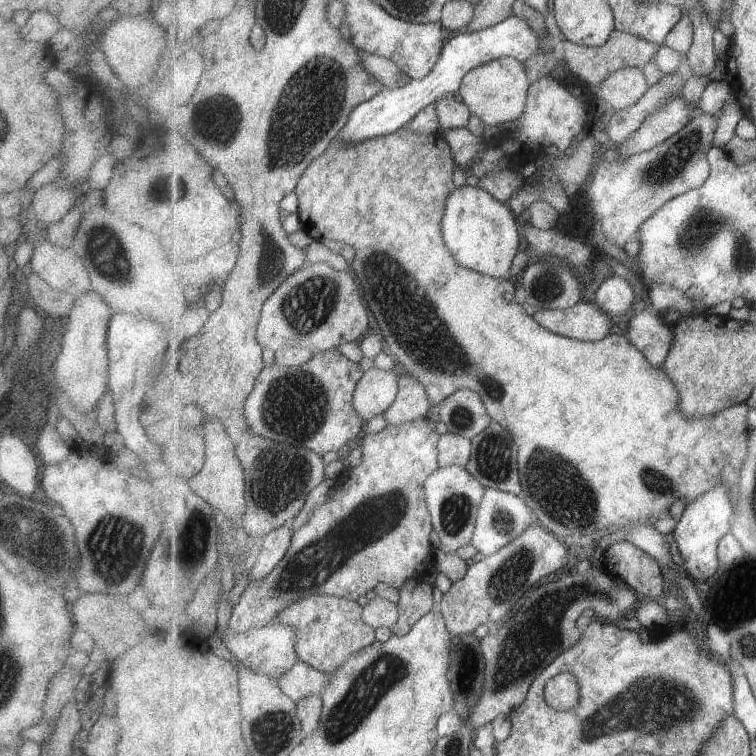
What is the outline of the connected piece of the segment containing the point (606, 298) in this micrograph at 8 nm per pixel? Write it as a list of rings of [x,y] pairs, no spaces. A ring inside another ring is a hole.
[[[619,275],[603,281],[595,293],[595,303],[609,316],[623,316],[636,301],[635,290]]]

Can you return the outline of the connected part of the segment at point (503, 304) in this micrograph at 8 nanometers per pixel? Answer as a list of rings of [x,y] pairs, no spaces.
[[[407,126],[379,138],[371,138],[359,144],[345,144],[341,138],[336,137],[332,144],[310,165],[303,173],[296,186],[296,196],[299,202],[299,213],[303,217],[304,230],[309,236],[323,242],[335,240],[351,245],[357,250],[355,258],[355,272],[358,282],[362,287],[364,300],[373,318],[380,328],[380,332],[387,343],[387,353],[392,354],[395,365],[404,372],[415,376],[425,390],[433,405],[440,405],[443,400],[455,394],[458,390],[472,390],[478,392],[485,402],[489,414],[494,421],[499,422],[503,428],[505,424],[511,426],[511,433],[517,442],[521,444],[519,450],[519,470],[521,470],[521,482],[525,490],[525,500],[529,502],[529,508],[533,514],[537,514],[537,522],[548,530],[558,535],[561,539],[565,534],[573,534],[573,539],[580,536],[589,536],[608,526],[629,528],[634,524],[639,526],[651,526],[648,520],[658,520],[660,514],[669,512],[673,502],[684,498],[686,506],[701,498],[705,492],[709,492],[715,484],[721,480],[729,486],[733,506],[737,508],[741,498],[740,476],[741,468],[745,466],[745,460],[749,456],[749,441],[752,440],[751,426],[749,424],[750,406],[745,402],[721,410],[715,416],[707,418],[685,418],[681,414],[681,392],[669,378],[664,366],[653,366],[652,362],[630,339],[623,335],[609,334],[605,340],[580,341],[561,334],[553,334],[551,330],[545,330],[539,322],[515,301],[515,290],[518,282],[514,279],[491,278],[487,274],[481,274],[477,270],[469,270],[453,258],[453,252],[445,244],[444,231],[441,230],[441,220],[445,218],[445,202],[447,198],[457,190],[453,184],[453,170],[457,166],[456,155],[443,134],[438,132],[431,134],[413,133]]]

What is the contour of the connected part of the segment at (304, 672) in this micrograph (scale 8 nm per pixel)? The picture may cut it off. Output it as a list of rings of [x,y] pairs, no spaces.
[[[299,659],[293,664],[291,670],[287,670],[279,678],[278,684],[289,698],[299,702],[307,696],[323,698],[327,686],[329,686],[327,684],[329,678],[331,678],[331,674],[323,674],[321,670],[317,670]]]

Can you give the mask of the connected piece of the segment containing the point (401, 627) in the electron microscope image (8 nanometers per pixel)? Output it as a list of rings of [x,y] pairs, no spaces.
[[[417,578],[405,582],[403,588],[400,589],[399,620],[392,628],[395,635],[409,634],[419,620],[431,612],[435,605],[435,602],[433,603],[433,587],[434,585]]]

